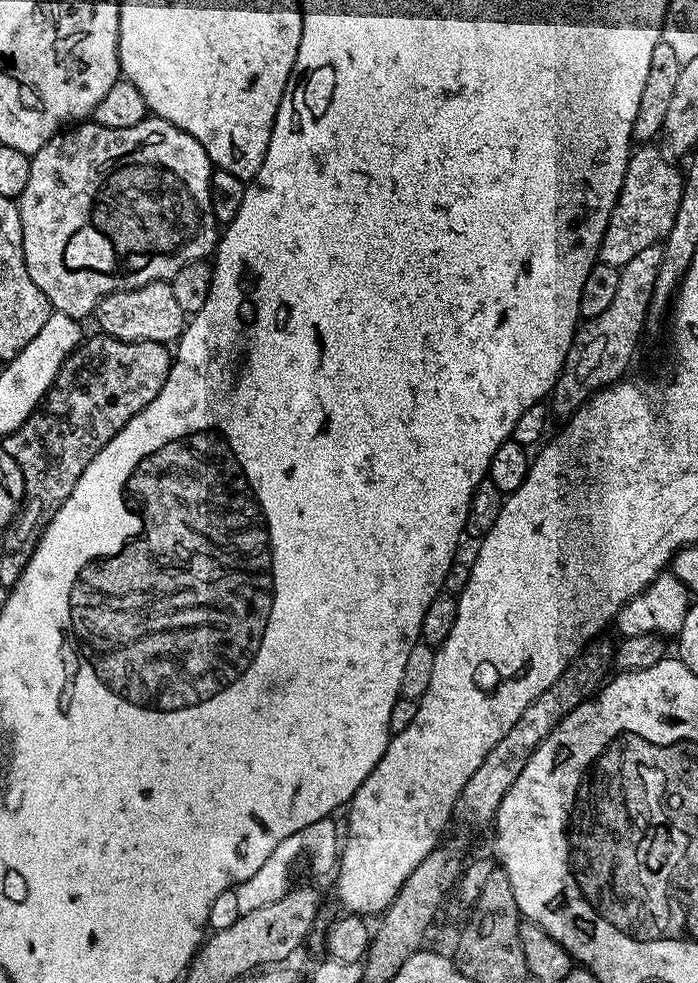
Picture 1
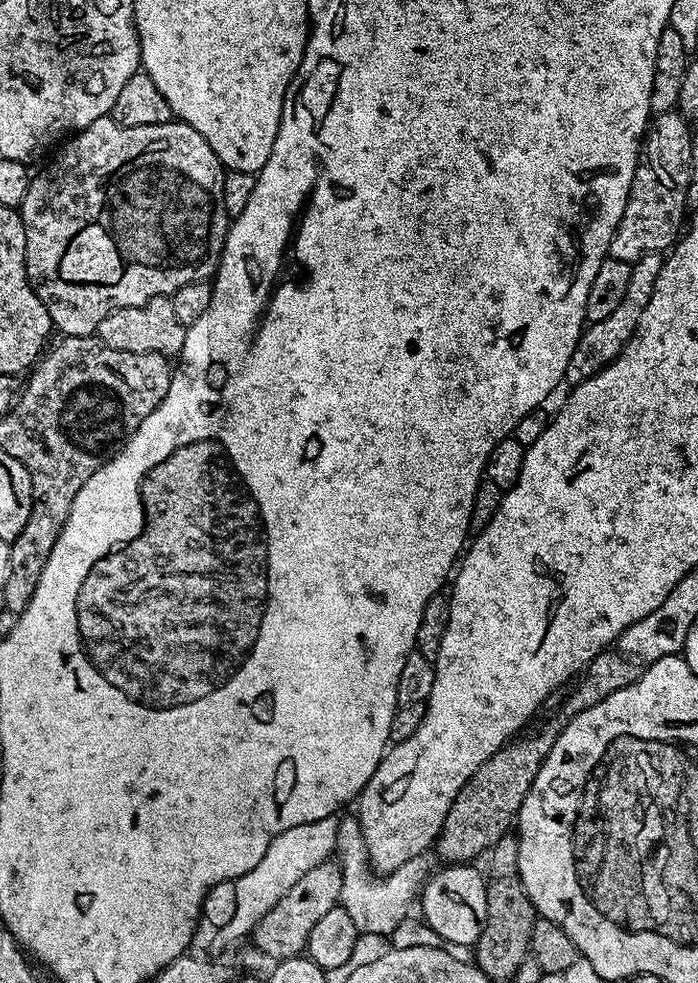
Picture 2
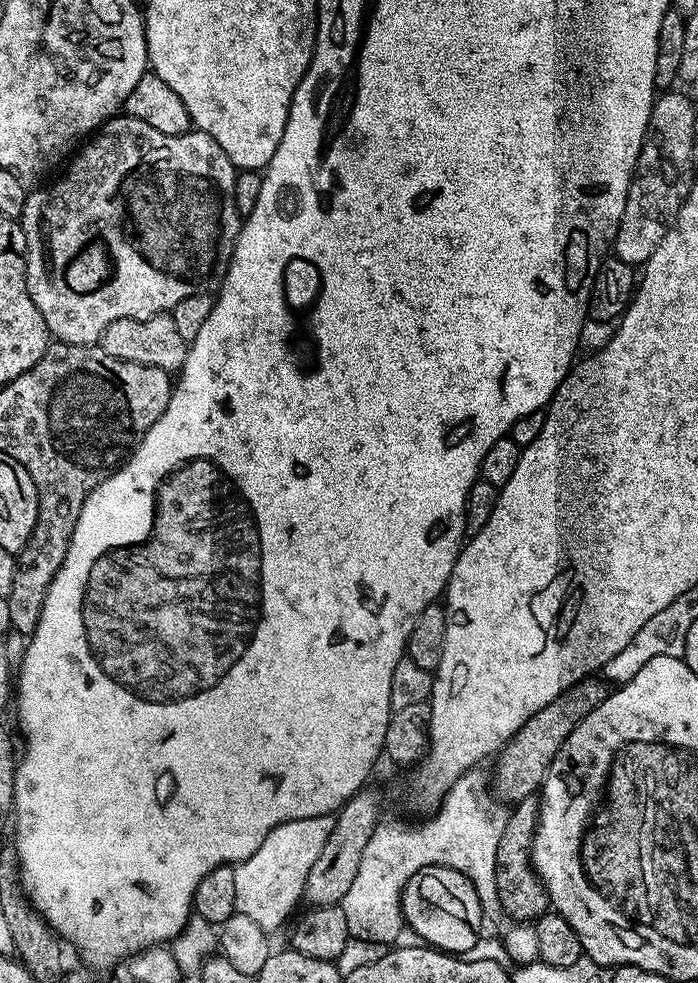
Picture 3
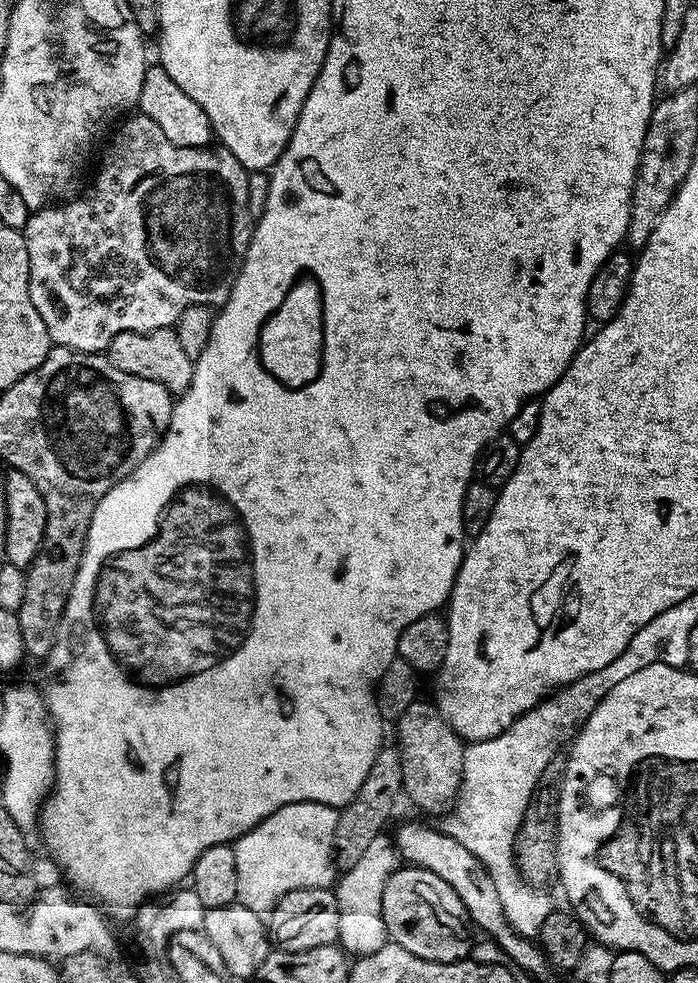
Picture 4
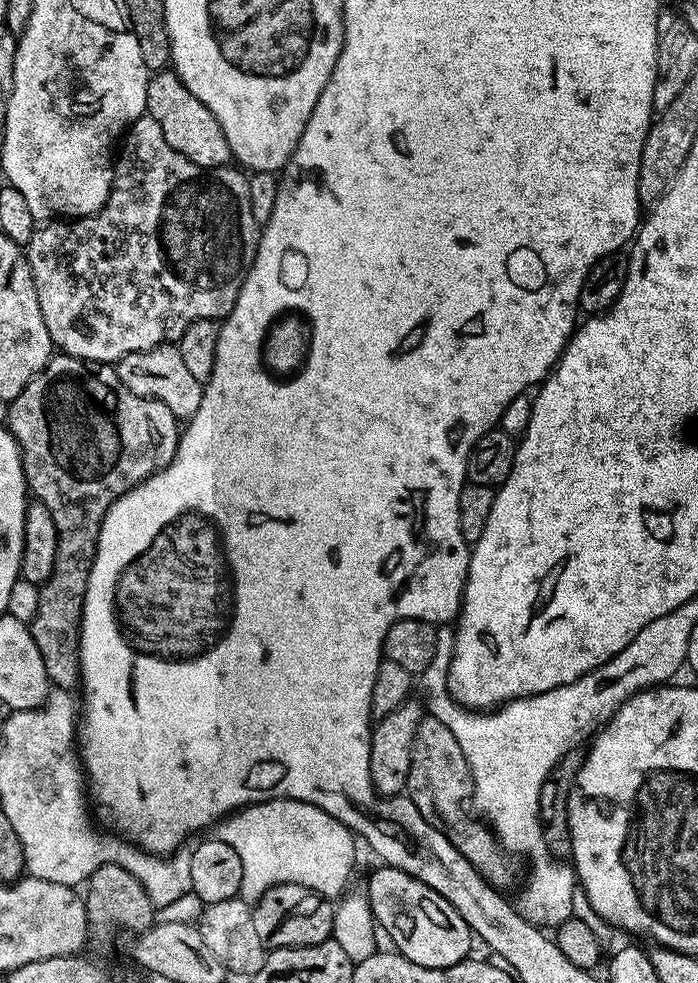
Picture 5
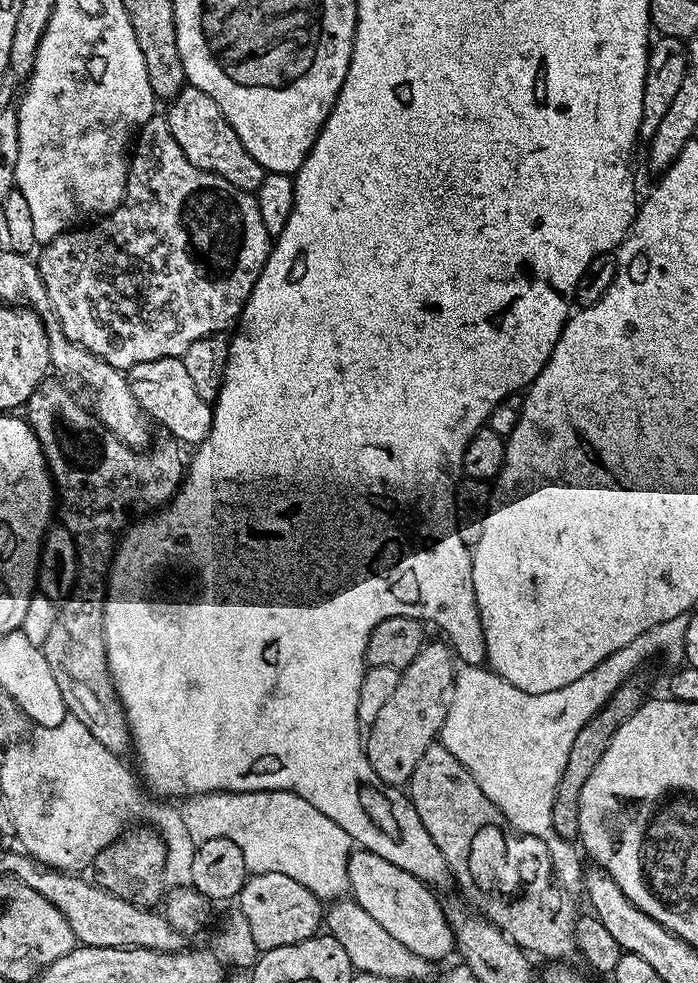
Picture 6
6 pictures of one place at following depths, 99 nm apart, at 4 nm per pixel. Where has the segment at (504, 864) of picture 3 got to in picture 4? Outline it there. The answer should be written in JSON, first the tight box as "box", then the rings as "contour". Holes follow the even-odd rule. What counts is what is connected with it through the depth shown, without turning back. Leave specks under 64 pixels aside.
{"box":[516,754,567,886],"contour":[[[558,754],[546,762],[546,770],[542,770],[540,781],[536,787],[532,801],[522,818],[522,826],[516,835],[516,865],[523,876],[525,884],[533,886],[555,885],[560,879],[560,863],[558,862],[558,802],[560,801],[560,780],[566,770],[567,755]]]}

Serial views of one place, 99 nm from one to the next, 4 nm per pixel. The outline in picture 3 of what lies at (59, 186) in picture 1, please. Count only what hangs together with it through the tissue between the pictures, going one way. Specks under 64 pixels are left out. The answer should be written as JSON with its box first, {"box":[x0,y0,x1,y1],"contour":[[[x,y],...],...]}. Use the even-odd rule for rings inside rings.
{"box":[19,114,242,345],"contour":[[[117,114],[107,120],[84,146],[80,153],[77,151],[67,161],[68,173],[65,176],[58,177],[53,184],[48,184],[45,188],[33,187],[29,191],[24,213],[20,215],[19,221],[26,234],[26,250],[28,251],[26,286],[34,306],[38,306],[46,322],[49,333],[62,344],[99,345],[102,330],[106,330],[110,322],[118,322],[118,318],[145,320],[151,316],[171,313],[172,308],[178,306],[182,298],[190,298],[190,294],[215,293],[224,283],[224,275],[228,273],[230,258],[234,254],[234,246],[240,233],[242,217],[234,198],[238,169],[230,162],[226,150],[222,150],[222,146],[218,146],[218,142],[214,142],[210,134],[199,130],[189,130],[181,136],[171,136],[162,134],[162,130],[154,130],[154,126],[146,126],[146,122],[138,118],[127,114]]]}

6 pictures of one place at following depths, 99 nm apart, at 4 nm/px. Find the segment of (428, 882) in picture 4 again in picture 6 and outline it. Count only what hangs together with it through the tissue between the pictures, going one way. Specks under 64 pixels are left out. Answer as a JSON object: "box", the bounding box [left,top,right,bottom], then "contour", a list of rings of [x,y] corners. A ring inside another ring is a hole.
{"box":[347,849,455,962],"contour":[[[353,849],[347,862],[349,891],[364,910],[402,946],[429,962],[444,959],[455,951],[455,936],[445,909],[421,880],[379,858],[373,852]]]}

